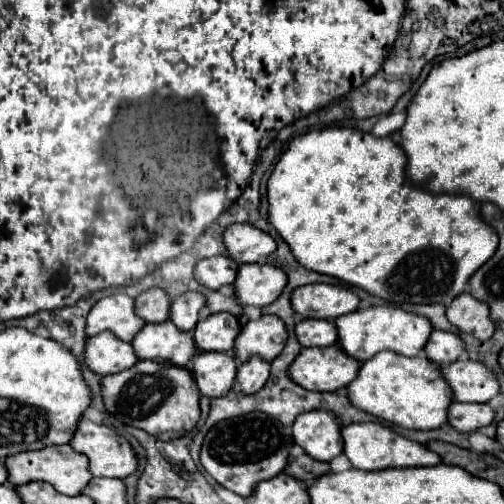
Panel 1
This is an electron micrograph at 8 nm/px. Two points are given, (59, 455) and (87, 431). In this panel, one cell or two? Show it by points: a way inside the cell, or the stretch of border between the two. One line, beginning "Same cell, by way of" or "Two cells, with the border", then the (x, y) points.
Two cells, with the border (68, 443), (75, 451), (78, 451), (80, 454), (86, 456), (89, 462), (88, 470), (92, 473), (93, 477)

